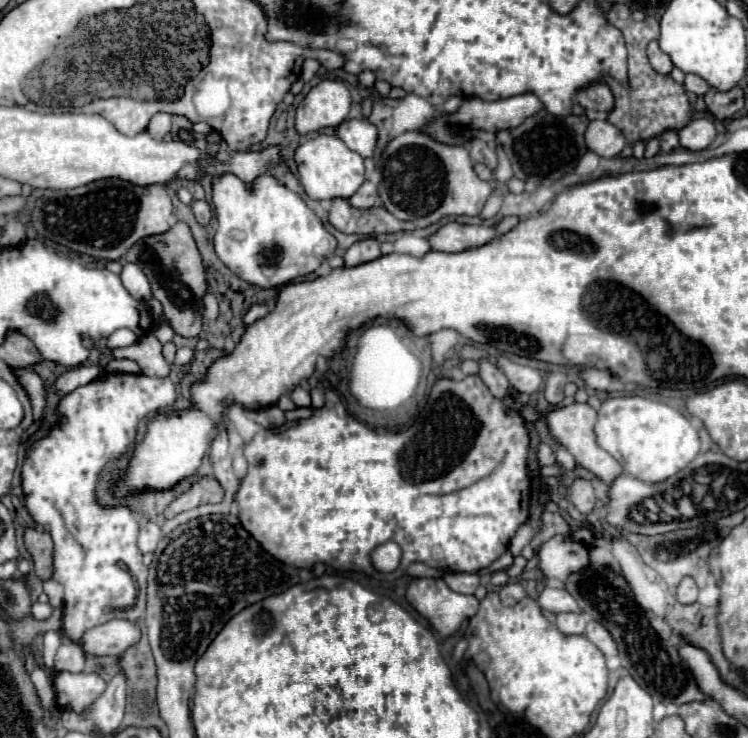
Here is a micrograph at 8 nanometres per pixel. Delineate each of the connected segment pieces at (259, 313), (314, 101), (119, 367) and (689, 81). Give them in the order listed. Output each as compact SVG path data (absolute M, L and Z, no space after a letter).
M251 306L249 308L249 312L245 314L245 318L243 318L243 324L245 326L249 326L249 324L253 324L255 320L259 320L259 318L263 318L267 314L267 306Z
M321 80L297 106L295 128L299 134L315 132L343 122L351 108L351 94L341 80Z
M111 360L107 366L105 366L107 372L131 372L131 374L139 374L139 366L133 362L133 360Z
M687 74L687 78L685 78L685 90L687 90L687 92L691 92L691 94L695 94L695 96L703 96L709 88L711 88L711 86L709 86L703 78L699 78L699 76L695 76L695 74Z

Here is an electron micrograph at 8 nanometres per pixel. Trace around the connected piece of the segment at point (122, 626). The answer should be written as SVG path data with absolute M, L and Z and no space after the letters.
M109 620L101 626L87 630L79 642L87 658L119 656L139 640L141 632L135 622L129 620Z

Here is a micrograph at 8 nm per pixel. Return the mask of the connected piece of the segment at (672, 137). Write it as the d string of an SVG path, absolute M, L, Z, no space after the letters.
M667 130L665 134L659 136L661 140L661 152L671 152L675 148L679 148L679 134L677 130Z

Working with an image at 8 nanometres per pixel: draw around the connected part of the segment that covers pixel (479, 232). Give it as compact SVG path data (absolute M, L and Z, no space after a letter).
M447 222L437 232L433 232L427 240L433 246L433 250L461 252L473 246L483 246L495 236L499 236L499 232L491 226L471 226L471 224Z

